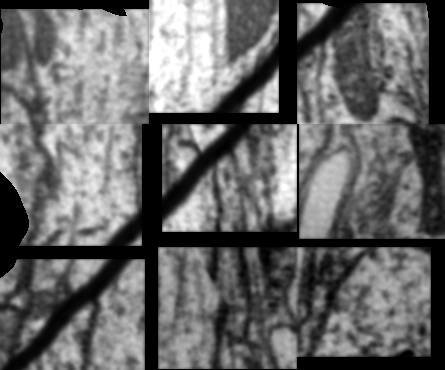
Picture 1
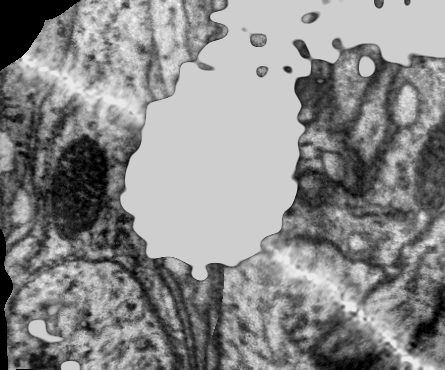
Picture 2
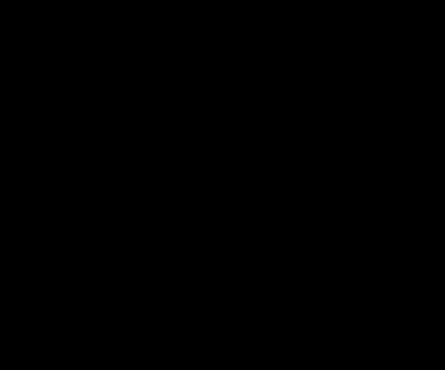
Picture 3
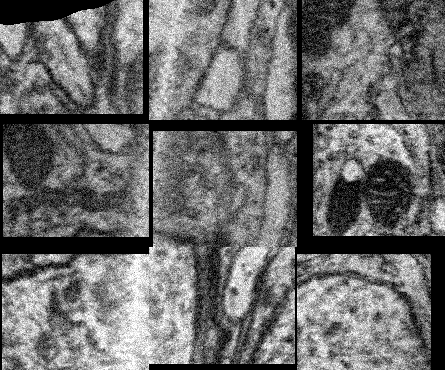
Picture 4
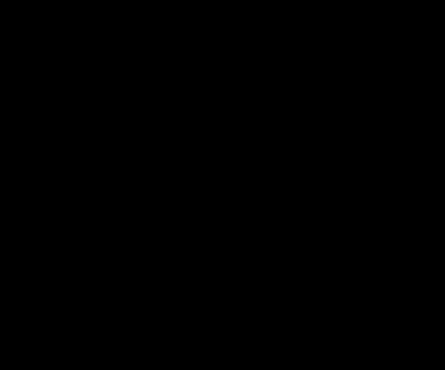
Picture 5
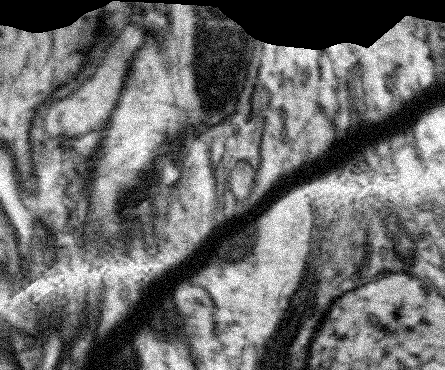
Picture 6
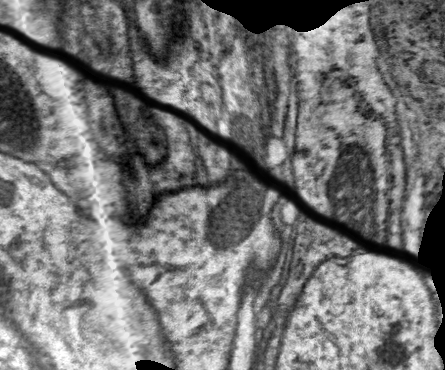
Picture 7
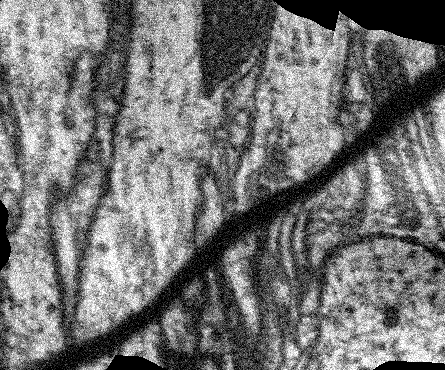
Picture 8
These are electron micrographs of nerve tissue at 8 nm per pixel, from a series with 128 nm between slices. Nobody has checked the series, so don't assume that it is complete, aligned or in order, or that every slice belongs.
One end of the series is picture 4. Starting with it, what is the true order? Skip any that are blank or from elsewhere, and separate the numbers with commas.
4, 2, 7, 6, 8, 1

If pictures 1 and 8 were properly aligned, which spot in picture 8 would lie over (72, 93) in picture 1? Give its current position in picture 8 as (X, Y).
(26, 49)

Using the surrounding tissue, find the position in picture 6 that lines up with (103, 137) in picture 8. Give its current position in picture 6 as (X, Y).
(71, 176)

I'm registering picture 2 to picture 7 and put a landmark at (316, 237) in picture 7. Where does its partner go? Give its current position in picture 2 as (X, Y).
(125, 237)

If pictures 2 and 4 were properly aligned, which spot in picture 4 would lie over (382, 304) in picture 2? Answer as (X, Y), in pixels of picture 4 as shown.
(78, 309)

